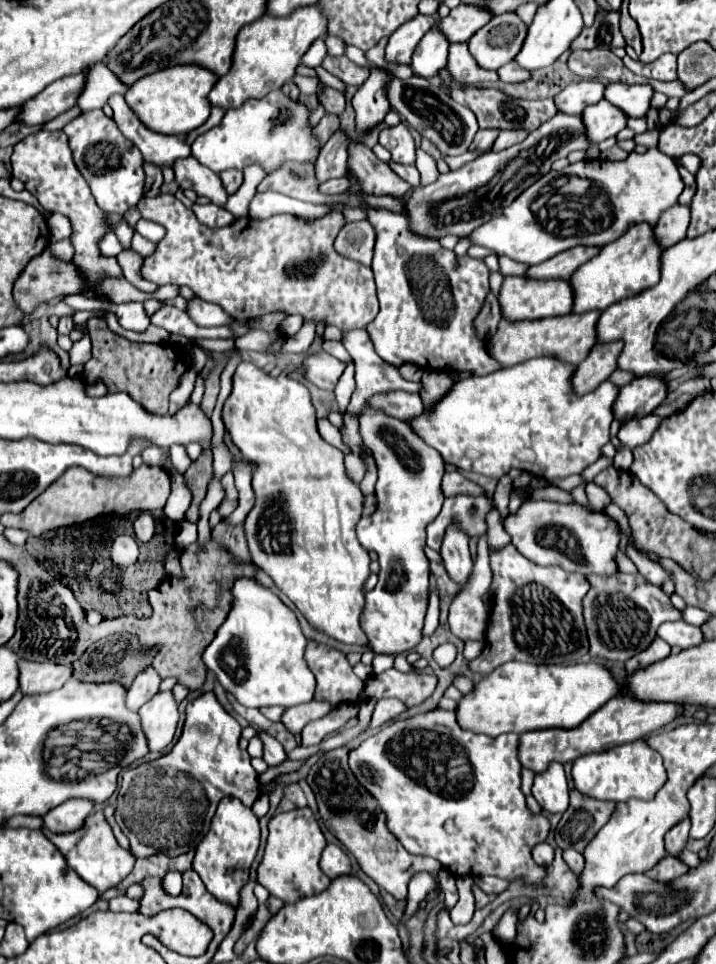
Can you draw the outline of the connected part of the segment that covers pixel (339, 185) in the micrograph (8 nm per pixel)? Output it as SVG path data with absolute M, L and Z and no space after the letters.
M342 177L342 179L330 179L326 183L322 183L320 187L320 193L326 193L326 195L340 195L348 189L348 181Z

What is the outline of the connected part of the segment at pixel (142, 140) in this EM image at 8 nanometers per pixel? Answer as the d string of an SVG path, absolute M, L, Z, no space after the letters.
M112 95L108 99L114 121L118 129L124 133L126 139L130 139L140 153L144 155L144 161L162 167L172 167L178 159L184 159L190 155L190 145L184 139L178 139L174 135L160 135L150 129L146 129L140 119L132 113L132 109L126 105L122 95Z

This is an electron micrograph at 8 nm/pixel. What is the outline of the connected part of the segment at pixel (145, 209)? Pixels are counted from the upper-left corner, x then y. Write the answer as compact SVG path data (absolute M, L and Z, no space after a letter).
M174 195L144 197L138 203L144 219L162 223L166 227L166 237L158 243L154 255L144 259L142 277L156 285L188 285L204 301L220 305L232 319L254 319L270 311L286 311L290 315L300 313L304 321L316 319L334 323L340 329L366 327L378 313L376 285L372 281L372 269L356 261L340 257L334 251L334 239L340 227L346 223L342 213L328 213L320 221L302 223L292 215L274 215L270 219L236 219L230 227L210 229L198 223L192 209L186 209Z

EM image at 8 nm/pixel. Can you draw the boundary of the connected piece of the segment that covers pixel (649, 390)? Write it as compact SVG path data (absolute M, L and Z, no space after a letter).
M662 375L636 377L624 385L614 401L614 419L620 423L650 415L666 397L666 383Z

